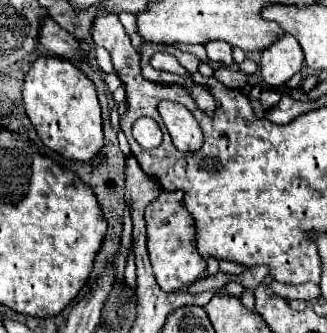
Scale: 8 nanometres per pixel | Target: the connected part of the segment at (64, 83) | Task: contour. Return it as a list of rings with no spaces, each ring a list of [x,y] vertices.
[[[38,57],[26,73],[22,97],[26,115],[42,143],[64,159],[88,163],[104,147],[100,103],[94,83],[72,63],[54,57]]]

